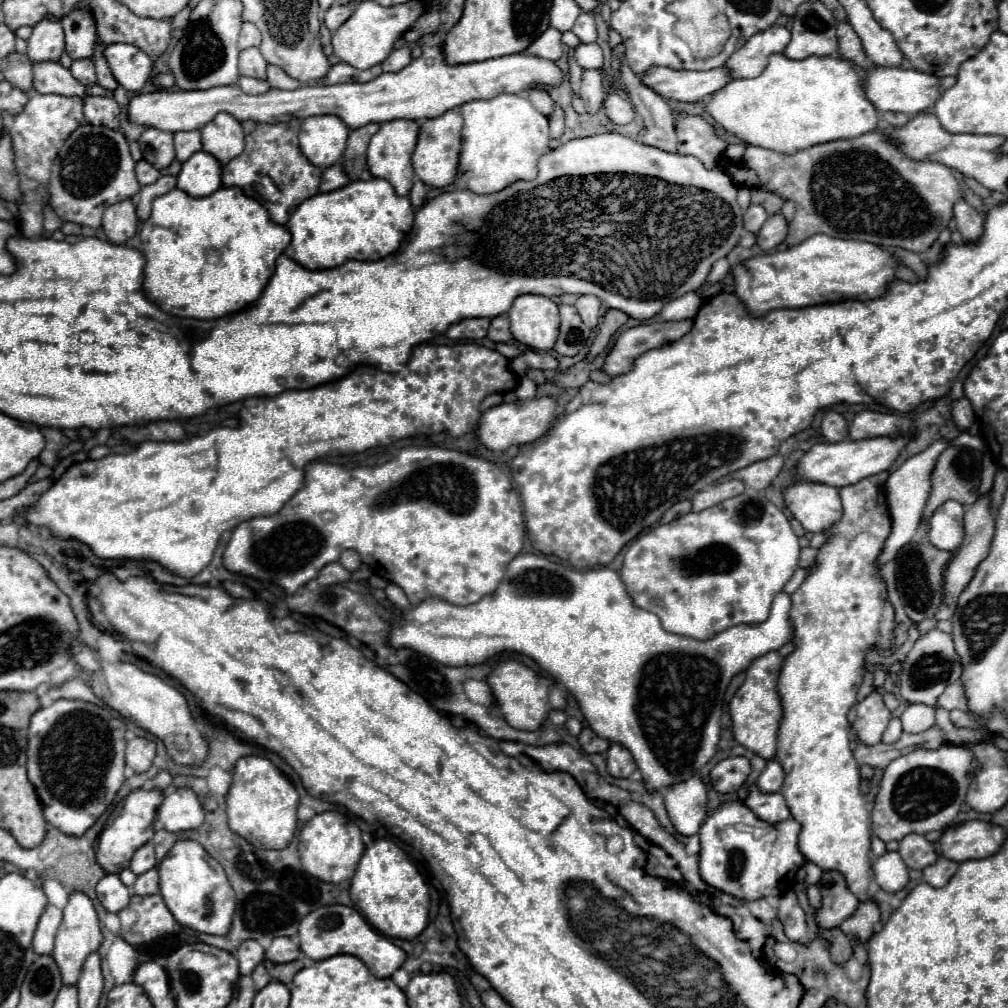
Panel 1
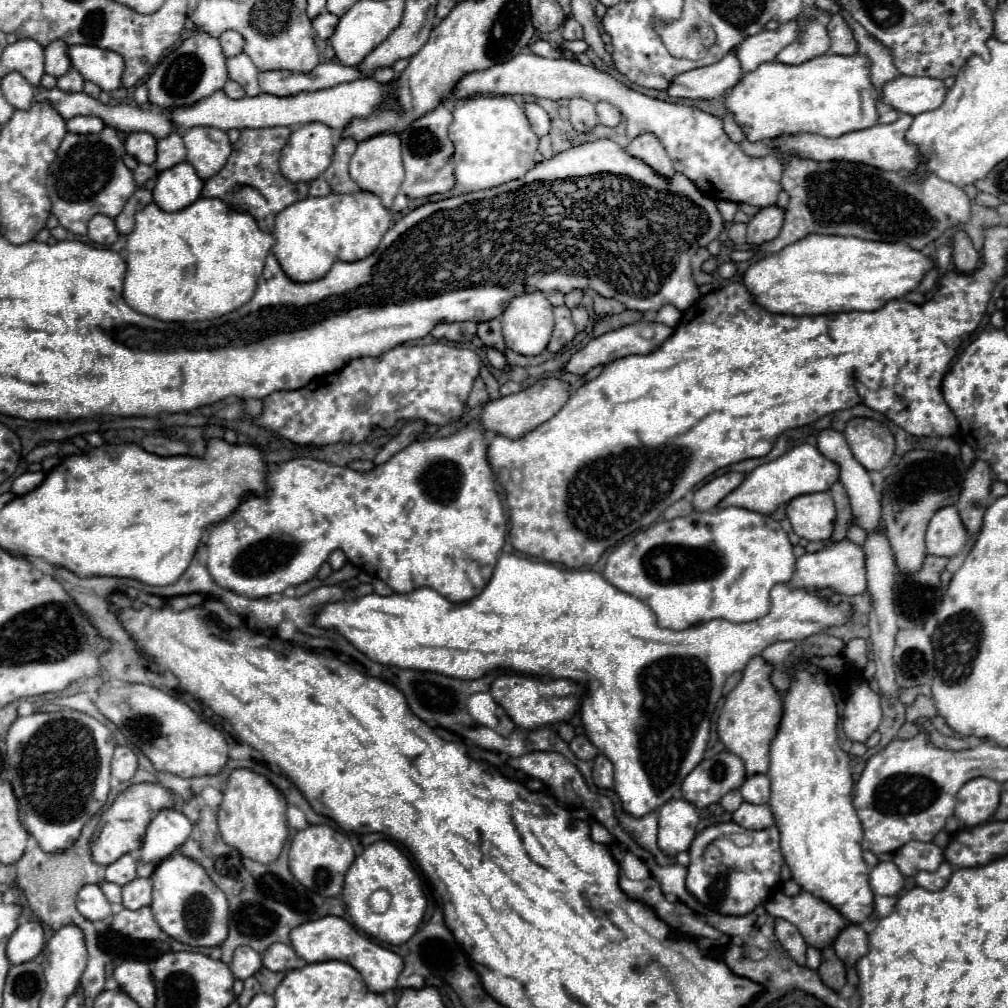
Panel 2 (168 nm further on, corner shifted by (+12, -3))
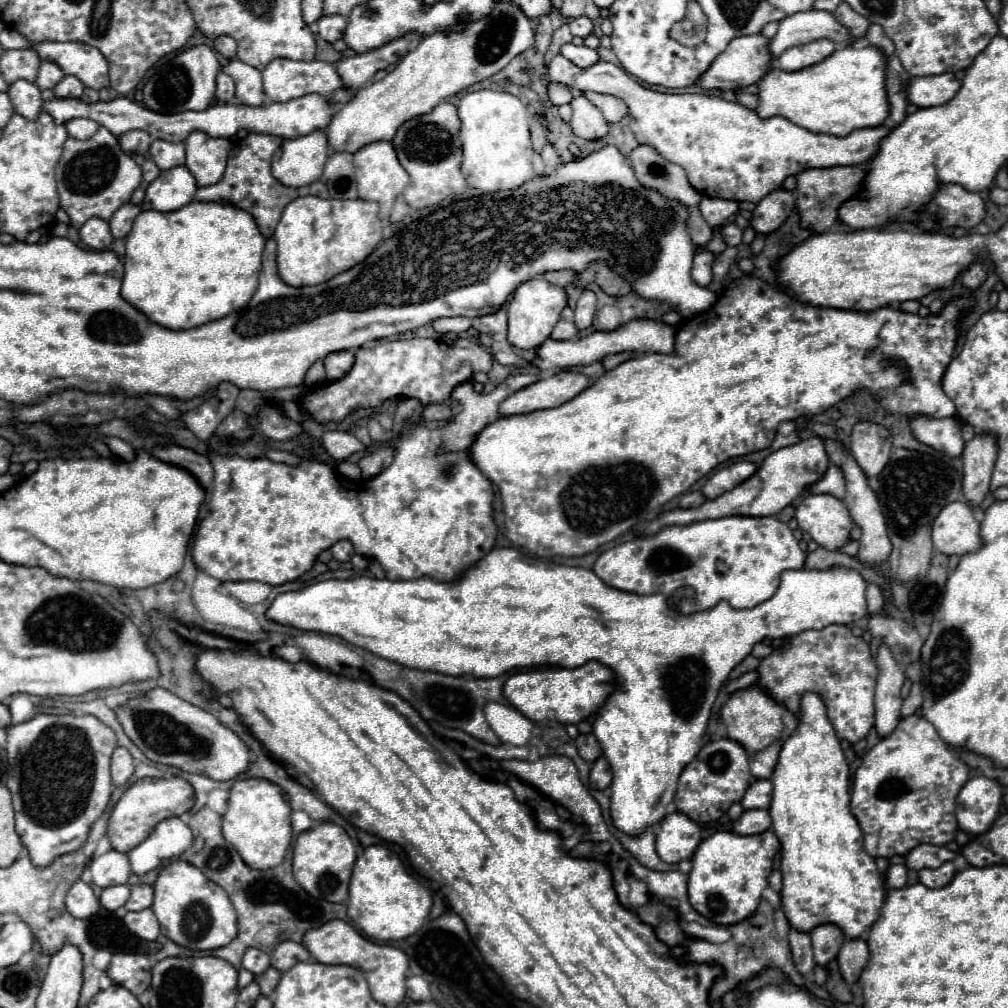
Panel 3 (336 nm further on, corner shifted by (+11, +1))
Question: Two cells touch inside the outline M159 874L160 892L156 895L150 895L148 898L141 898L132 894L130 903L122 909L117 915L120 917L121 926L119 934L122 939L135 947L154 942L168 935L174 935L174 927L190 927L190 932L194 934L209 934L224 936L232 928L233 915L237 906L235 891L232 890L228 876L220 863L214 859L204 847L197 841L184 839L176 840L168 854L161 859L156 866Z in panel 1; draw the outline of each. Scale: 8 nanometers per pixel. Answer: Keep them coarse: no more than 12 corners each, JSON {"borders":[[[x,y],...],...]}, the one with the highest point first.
{"borders":[[[197,841],[156,866],[159,895],[194,934],[232,928],[235,891]],[[132,894],[117,915],[135,947],[174,935],[177,921],[159,894]]]}

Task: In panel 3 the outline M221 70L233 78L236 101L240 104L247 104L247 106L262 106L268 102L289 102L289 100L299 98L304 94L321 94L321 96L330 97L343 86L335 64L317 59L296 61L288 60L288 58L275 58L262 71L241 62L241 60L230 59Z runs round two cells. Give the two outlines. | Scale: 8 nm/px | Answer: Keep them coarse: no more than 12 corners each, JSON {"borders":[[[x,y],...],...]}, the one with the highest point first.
{"borders":[[[275,58],[262,70],[270,103],[342,88],[335,64]],[[237,59],[221,70],[233,78],[238,103],[269,102],[262,71]]]}

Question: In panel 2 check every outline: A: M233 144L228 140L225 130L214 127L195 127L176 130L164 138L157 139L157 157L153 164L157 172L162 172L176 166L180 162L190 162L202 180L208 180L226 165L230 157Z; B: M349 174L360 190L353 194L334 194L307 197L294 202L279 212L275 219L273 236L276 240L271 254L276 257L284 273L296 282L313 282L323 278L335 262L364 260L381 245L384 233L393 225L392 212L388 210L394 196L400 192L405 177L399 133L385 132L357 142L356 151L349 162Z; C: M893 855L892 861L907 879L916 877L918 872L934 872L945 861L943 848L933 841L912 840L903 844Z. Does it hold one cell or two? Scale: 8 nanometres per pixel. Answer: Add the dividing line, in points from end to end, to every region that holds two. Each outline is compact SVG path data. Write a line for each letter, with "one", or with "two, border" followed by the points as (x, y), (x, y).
A: two, border (182, 130), (182, 140), (186, 151), (185, 160)
B: two, border (360, 190), (371, 191), (387, 208)
C: one

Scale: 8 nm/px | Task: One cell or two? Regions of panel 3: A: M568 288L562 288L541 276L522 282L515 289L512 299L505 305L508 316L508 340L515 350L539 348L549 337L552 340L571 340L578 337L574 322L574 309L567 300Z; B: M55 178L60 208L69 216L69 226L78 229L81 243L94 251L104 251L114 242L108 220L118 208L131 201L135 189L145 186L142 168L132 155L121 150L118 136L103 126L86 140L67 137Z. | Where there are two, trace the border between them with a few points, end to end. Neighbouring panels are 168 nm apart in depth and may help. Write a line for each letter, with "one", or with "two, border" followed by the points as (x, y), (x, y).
A: two, border (569, 304), (560, 312), (556, 323), (552, 327), (550, 336)
B: two, border (107, 221), (100, 217), (91, 217), (80, 226), (80, 229)

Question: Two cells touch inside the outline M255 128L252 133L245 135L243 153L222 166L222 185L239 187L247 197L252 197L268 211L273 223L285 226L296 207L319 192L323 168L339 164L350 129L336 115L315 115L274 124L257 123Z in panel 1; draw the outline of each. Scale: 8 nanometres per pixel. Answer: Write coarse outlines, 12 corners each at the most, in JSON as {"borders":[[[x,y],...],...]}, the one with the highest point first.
{"borders":[[[336,115],[301,120],[300,152],[339,164],[349,128]],[[301,120],[257,123],[222,166],[285,226],[319,192]]]}

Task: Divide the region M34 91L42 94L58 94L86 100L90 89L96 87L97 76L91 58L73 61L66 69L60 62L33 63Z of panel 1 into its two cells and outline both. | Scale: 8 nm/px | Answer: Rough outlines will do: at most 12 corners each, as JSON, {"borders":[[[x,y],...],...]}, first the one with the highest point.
{"borders":[[[91,58],[73,61],[69,70],[88,89],[96,87]],[[60,62],[33,63],[34,91],[86,100]]]}

